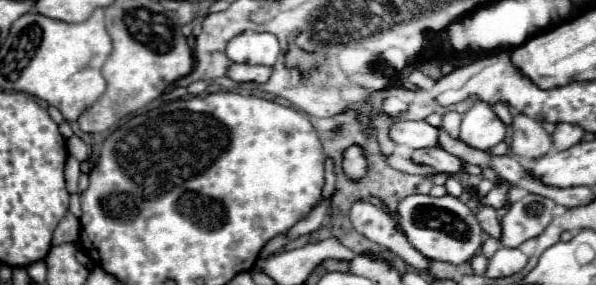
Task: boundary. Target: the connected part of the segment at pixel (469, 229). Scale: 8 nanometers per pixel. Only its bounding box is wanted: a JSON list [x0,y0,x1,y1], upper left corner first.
[397,195,481,265]

